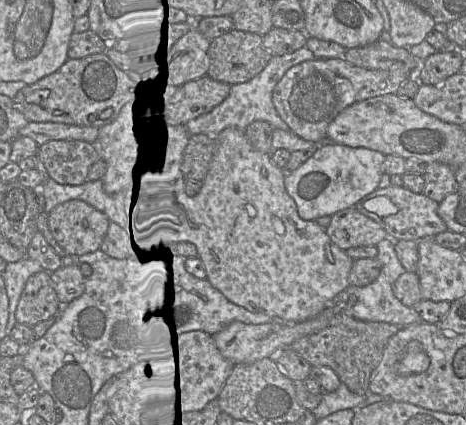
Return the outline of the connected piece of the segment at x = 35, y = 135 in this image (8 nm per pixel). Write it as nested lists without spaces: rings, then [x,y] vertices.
[[[29,122],[20,129],[18,136],[29,137],[39,146],[52,140],[81,140],[93,143],[99,128],[56,122]]]

